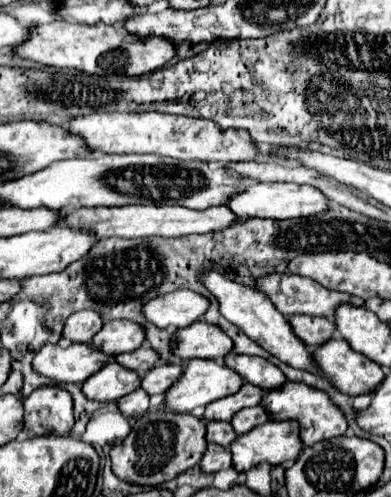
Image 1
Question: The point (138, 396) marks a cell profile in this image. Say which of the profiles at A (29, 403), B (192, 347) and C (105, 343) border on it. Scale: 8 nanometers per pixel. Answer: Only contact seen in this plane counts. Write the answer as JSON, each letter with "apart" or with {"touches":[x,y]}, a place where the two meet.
{"A":"apart","B":"apart","C":"apart"}

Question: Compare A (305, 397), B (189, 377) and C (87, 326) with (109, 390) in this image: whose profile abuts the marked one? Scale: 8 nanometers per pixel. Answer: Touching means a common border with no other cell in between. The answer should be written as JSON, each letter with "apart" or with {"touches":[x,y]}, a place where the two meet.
{"A":"apart","B":"apart","C":"apart"}

